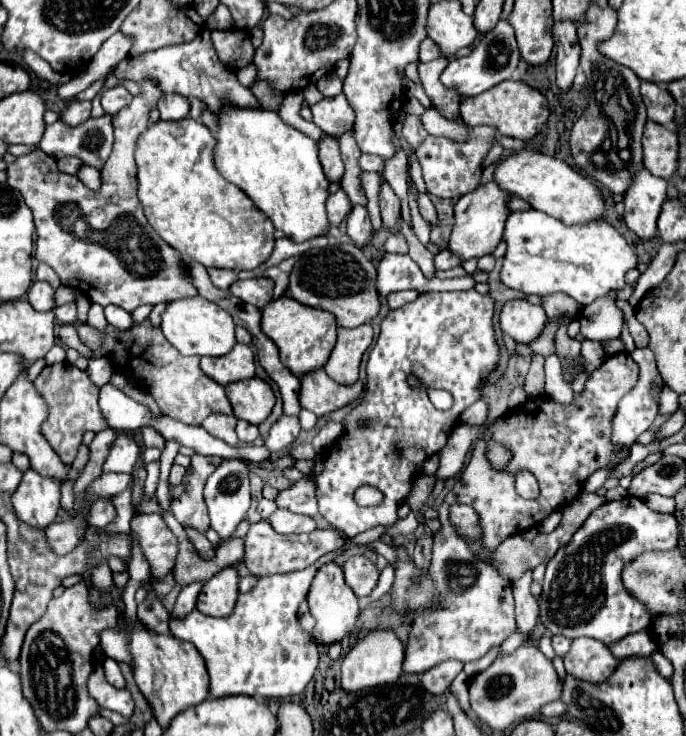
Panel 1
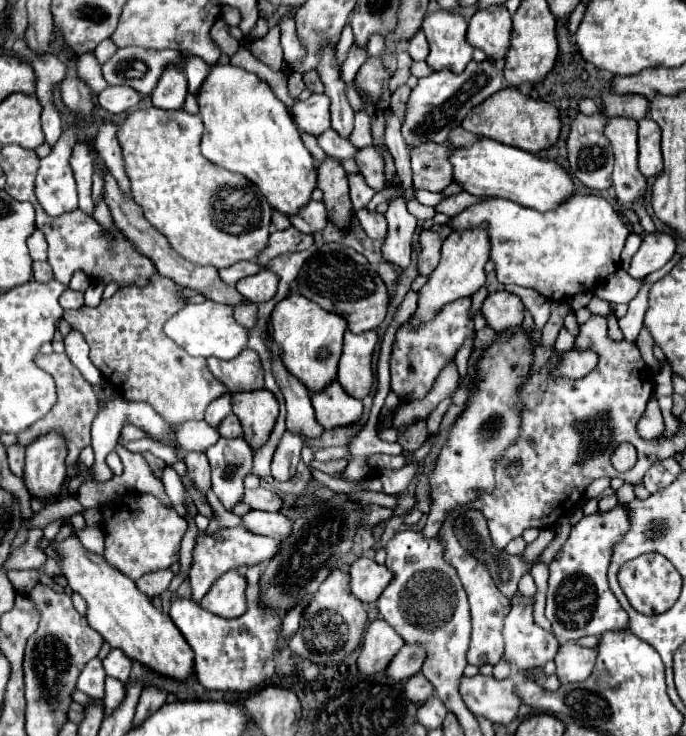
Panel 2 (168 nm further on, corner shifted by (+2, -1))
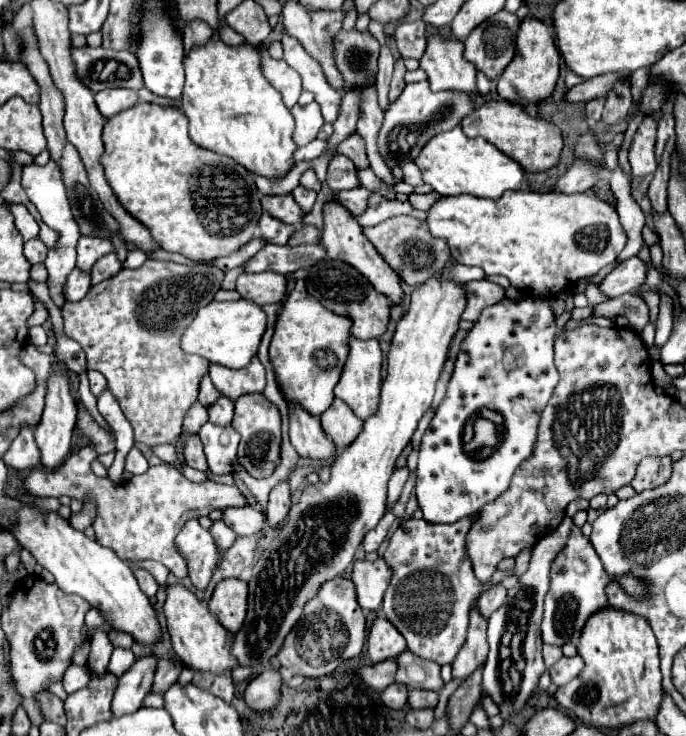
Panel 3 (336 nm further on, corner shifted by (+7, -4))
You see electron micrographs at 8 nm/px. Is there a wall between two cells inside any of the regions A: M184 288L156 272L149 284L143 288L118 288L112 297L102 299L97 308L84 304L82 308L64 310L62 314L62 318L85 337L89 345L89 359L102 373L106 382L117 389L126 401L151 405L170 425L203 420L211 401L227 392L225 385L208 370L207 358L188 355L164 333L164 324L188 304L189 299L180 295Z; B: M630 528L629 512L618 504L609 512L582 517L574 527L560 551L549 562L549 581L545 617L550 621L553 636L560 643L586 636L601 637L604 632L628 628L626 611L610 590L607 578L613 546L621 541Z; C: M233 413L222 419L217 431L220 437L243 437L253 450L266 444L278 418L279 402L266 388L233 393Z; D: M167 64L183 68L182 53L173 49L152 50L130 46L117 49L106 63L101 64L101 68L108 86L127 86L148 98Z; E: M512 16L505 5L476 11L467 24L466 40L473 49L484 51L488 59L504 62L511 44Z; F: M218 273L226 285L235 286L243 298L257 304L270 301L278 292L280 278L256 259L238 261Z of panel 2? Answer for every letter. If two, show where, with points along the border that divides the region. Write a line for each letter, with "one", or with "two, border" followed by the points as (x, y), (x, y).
A: one
B: one
C: two, border (233, 411), (233, 414), (240, 423), (243, 436)
D: one
E: one
F: two, border (265, 268), (243, 277), (235, 285)

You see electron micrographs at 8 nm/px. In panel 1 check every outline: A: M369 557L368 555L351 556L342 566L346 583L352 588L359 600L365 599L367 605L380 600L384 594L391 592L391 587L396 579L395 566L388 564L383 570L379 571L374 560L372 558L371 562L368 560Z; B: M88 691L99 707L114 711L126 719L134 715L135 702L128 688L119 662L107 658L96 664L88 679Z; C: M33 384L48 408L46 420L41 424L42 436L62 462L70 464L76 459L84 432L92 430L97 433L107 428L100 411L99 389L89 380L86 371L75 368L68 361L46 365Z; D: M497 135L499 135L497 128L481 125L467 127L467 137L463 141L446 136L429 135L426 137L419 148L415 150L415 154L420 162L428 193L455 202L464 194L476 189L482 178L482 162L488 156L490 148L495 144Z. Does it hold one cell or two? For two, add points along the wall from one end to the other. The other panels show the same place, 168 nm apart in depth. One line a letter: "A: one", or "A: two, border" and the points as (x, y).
A: two, border (380, 571), (374, 587), (363, 598)
B: two, border (100, 664), (102, 674), (111, 685), (114, 687), (125, 687)
C: one
D: one

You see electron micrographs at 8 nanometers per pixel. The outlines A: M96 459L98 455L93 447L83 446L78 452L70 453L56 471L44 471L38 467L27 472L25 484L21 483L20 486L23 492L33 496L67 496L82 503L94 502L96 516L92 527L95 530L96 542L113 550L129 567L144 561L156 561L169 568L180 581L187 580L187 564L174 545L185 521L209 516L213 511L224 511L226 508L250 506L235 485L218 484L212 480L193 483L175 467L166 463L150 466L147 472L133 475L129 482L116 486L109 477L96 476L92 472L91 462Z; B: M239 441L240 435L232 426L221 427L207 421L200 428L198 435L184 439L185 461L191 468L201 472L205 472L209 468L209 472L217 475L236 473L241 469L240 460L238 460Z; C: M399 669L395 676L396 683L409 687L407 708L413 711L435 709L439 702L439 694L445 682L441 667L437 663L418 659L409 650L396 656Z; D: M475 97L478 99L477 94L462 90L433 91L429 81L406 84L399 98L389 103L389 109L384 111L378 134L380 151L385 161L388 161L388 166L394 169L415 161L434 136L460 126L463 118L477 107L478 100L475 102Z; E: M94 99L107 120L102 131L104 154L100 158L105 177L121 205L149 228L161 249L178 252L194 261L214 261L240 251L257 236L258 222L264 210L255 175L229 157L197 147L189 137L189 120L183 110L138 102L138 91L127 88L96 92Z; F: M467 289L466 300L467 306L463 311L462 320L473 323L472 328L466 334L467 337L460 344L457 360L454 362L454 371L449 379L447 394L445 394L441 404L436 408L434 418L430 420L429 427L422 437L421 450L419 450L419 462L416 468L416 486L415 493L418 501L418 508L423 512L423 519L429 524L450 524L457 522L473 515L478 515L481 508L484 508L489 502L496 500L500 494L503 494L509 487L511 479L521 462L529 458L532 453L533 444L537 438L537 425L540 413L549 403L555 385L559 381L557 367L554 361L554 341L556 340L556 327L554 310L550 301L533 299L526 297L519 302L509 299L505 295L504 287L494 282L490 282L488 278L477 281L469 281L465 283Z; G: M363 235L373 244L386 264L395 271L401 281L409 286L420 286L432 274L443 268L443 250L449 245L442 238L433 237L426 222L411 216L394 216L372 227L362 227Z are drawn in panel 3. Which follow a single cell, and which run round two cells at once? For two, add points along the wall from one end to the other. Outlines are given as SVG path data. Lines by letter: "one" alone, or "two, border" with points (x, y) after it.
A: one
B: two, border (198, 435), (204, 451), (208, 467)
C: two, border (410, 689), (426, 688), (437, 692)
D: one
E: two, border (138, 103), (127, 109), (122, 109), (106, 119)
F: two, border (507, 298), (487, 307), (473, 323)
G: one

